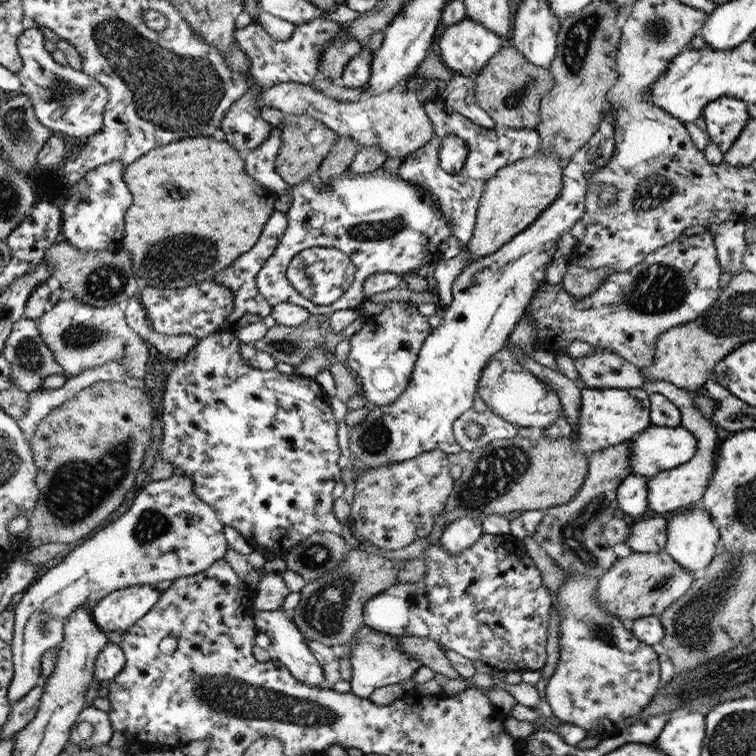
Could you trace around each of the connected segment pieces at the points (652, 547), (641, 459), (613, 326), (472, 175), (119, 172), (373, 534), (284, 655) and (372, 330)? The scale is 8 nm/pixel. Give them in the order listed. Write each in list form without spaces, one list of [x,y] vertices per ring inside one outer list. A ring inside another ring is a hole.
[[[671,515],[646,518],[630,526],[625,545],[633,552],[660,552],[667,546],[667,524]]]
[[[651,425],[631,439],[629,468],[631,474],[650,478],[662,471],[672,470],[675,466],[688,462],[695,455],[696,449],[697,438],[685,426]]]
[[[708,231],[686,236],[682,234],[671,244],[662,246],[650,254],[646,261],[624,273],[612,273],[602,285],[584,299],[570,297],[564,283],[550,285],[546,280],[538,287],[538,293],[530,301],[530,307],[521,317],[535,320],[535,332],[540,342],[539,352],[566,352],[574,339],[582,339],[595,347],[613,350],[634,366],[644,369],[654,364],[657,338],[663,332],[696,320],[702,313],[710,311],[719,298],[721,267],[713,237]]]
[[[442,97],[426,101],[423,107],[434,126],[432,138],[422,148],[404,158],[397,170],[397,175],[404,178],[406,182],[412,182],[414,186],[419,186],[435,200],[442,216],[450,223],[453,236],[458,239],[460,244],[458,258],[444,262],[434,271],[432,278],[437,283],[434,287],[438,290],[441,298],[441,310],[446,310],[452,304],[452,282],[462,273],[466,262],[468,262],[466,257],[470,256],[468,242],[474,234],[477,206],[485,189],[486,181],[490,180],[503,166],[508,166],[523,158],[530,158],[534,153],[539,152],[539,134],[534,129],[515,129],[499,124],[490,128],[478,126],[464,115],[455,114]],[[449,134],[464,140],[468,147],[468,156],[464,166],[454,174],[446,172],[440,166],[439,159],[441,144]]]
[[[107,162],[89,170],[84,178],[72,184],[70,199],[61,212],[61,239],[80,251],[118,251],[123,247],[124,218],[133,198],[123,179],[125,162]]]
[[[434,449],[402,462],[366,469],[355,482],[354,503],[346,523],[382,550],[398,550],[430,535],[453,487],[451,465],[445,452]]]
[[[280,608],[275,611],[257,611],[256,623],[259,632],[269,636],[272,654],[284,662],[301,682],[309,683],[309,686],[325,685],[325,671],[321,661],[312,653],[311,647],[306,642],[306,636],[298,630],[296,623],[284,610]]]
[[[390,302],[378,315],[365,317],[363,325],[349,338],[350,351],[345,365],[360,378],[361,390],[371,403],[386,406],[406,390],[418,353],[433,328],[412,302]]]

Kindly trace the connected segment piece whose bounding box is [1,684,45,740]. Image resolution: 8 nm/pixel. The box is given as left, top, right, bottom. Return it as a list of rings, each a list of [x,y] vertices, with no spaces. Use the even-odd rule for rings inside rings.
[[[45,684],[36,685],[21,702],[13,704],[12,713],[1,733],[1,740],[10,740],[10,738],[16,737],[36,717],[44,692]]]

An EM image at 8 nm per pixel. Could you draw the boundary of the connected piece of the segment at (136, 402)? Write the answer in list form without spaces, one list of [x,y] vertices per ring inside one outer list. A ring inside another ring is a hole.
[[[125,380],[116,381],[100,381],[83,388],[78,391],[72,398],[57,406],[49,415],[46,415],[35,428],[34,434],[31,436],[31,441],[28,441],[29,446],[33,449],[33,459],[37,465],[37,486],[40,488],[41,496],[37,502],[37,509],[34,510],[32,516],[29,517],[28,540],[32,543],[34,548],[41,544],[50,544],[51,542],[68,545],[70,542],[84,538],[86,534],[95,531],[108,516],[120,506],[122,500],[126,498],[126,492],[134,486],[134,478],[144,462],[144,452],[150,440],[150,432],[152,432],[152,408],[148,402],[149,395],[142,392],[142,386],[138,384],[129,383]]]

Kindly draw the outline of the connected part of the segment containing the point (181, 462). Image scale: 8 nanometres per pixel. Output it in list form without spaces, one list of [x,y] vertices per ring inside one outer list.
[[[216,332],[210,336],[199,339],[199,343],[182,359],[174,362],[174,369],[168,377],[165,393],[163,396],[162,422],[164,423],[162,446],[159,457],[156,459],[166,459],[174,468],[173,475],[183,476],[192,479],[193,489],[197,495],[203,499],[221,517],[221,521],[228,526],[232,526],[242,534],[254,551],[266,553],[272,551],[274,558],[284,558],[286,553],[290,553],[297,542],[304,541],[313,534],[328,531],[340,535],[343,523],[334,516],[334,496],[332,489],[336,482],[342,481],[341,471],[338,468],[338,458],[340,448],[336,437],[337,423],[330,407],[330,397],[322,391],[320,384],[314,378],[302,378],[292,373],[280,374],[277,370],[260,370],[250,367],[246,360],[242,359],[241,342],[238,337],[227,332]]]

